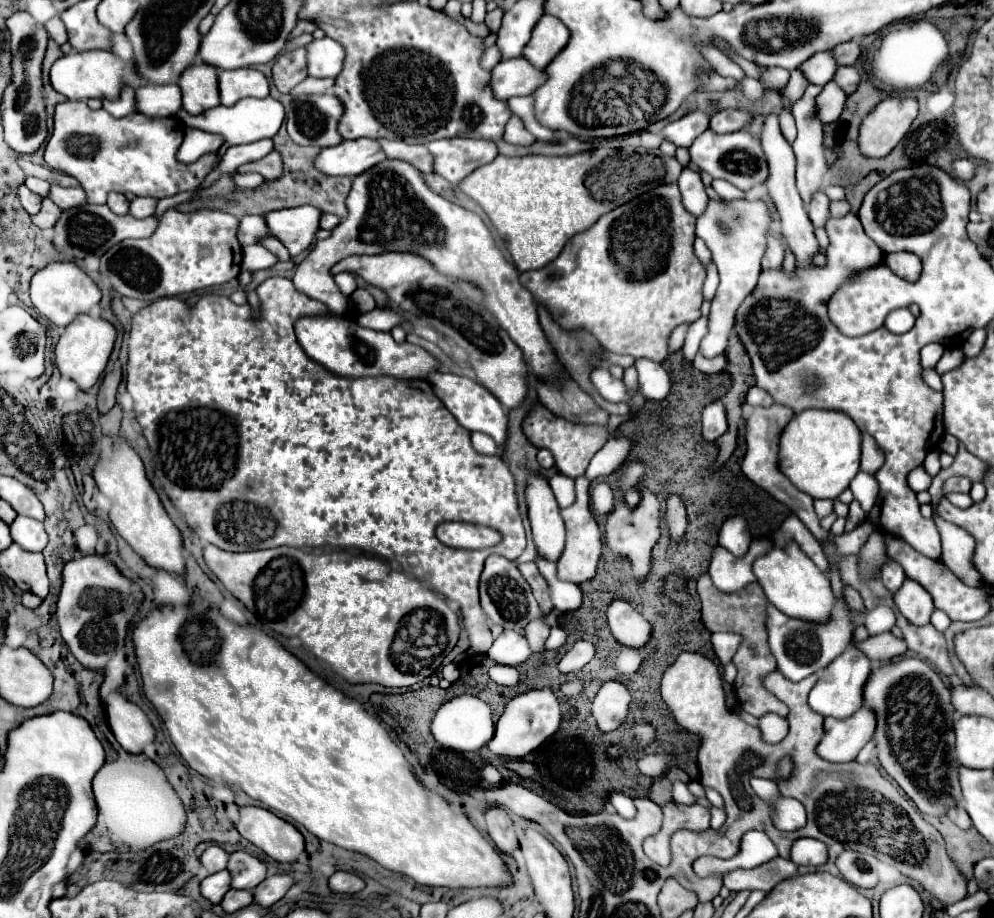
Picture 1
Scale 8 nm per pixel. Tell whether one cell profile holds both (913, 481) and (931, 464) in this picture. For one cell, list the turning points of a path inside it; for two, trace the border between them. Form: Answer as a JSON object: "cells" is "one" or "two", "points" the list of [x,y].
{"cells":"two","points":[[922,465],[925,468],[925,471],[933,479]]}

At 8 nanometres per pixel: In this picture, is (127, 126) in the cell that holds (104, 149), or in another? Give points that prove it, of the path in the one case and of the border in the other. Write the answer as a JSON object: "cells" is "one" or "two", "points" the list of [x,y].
{"cells":"one","points":[[114,129]]}

